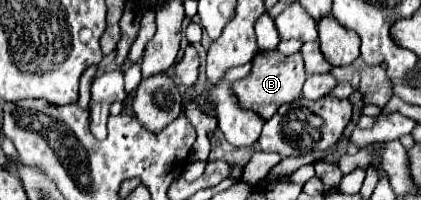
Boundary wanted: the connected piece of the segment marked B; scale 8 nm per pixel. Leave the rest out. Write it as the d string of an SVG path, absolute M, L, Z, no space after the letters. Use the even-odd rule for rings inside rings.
M263 51L263 53L257 53L253 59L251 77L235 83L235 91L237 91L239 103L243 103L247 109L253 109L267 121L277 113L281 105L297 101L301 97L301 87L305 79L307 79L307 71L303 67L303 59L299 57L299 53L285 57L279 51Z

